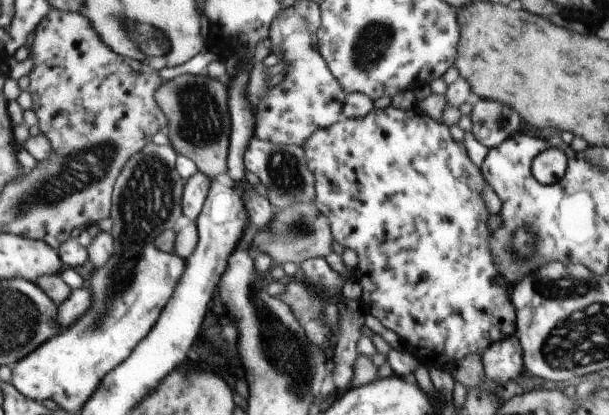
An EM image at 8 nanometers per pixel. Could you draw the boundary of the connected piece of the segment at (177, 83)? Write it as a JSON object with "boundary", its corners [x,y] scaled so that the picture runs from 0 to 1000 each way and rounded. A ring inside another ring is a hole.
{"boundary":[[[338,176],[300,178],[268,195],[253,234],[276,287],[276,306],[269,320],[286,364],[314,383],[325,412],[345,431],[373,412],[376,325],[381,316],[374,210]]]}

